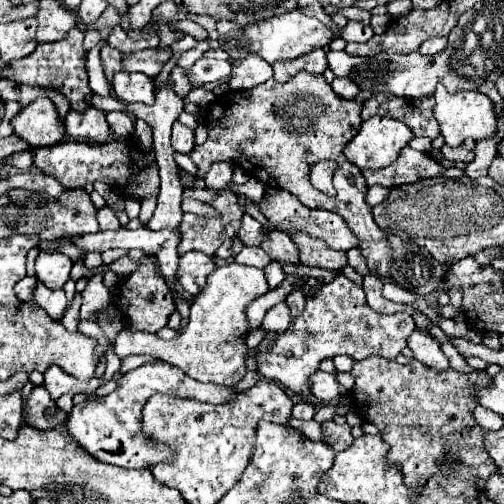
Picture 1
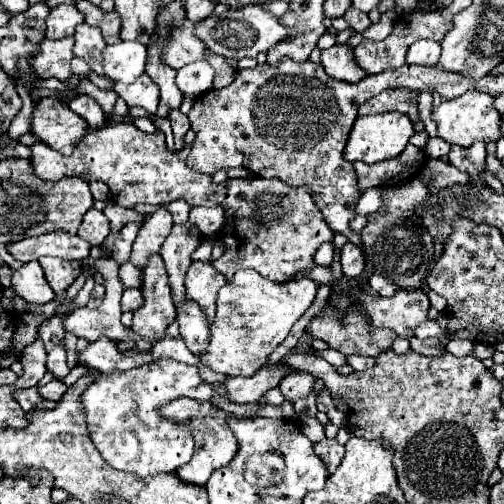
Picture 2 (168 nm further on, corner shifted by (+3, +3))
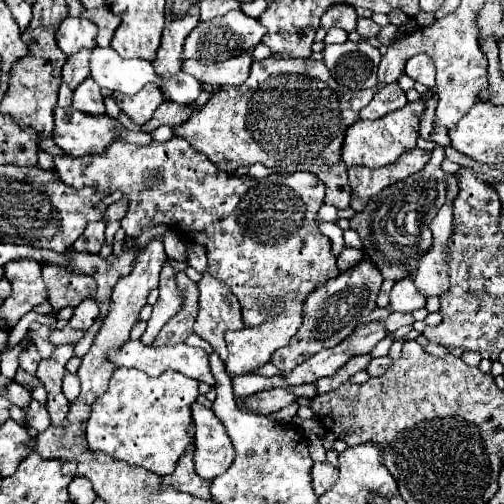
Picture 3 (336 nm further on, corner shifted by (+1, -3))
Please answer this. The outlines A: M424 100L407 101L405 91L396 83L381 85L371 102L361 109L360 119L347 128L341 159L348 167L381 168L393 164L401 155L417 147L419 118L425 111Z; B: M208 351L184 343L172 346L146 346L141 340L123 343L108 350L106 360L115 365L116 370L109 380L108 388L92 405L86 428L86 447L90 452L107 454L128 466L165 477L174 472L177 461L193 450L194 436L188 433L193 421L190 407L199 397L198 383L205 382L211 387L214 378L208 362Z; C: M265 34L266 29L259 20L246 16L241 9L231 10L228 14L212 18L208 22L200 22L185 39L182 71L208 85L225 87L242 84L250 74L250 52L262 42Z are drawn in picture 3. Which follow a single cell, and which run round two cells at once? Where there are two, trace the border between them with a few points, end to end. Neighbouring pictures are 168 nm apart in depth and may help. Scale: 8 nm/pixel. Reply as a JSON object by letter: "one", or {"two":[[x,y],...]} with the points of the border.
{"A":{"two":[[408,104],[390,111],[377,119],[360,119]]},"B":{"two":[[116,368],[136,368],[151,376],[175,369],[199,381]]},"C":{"two":[[250,51],[245,50],[236,56],[211,62],[193,58],[184,59]]}}

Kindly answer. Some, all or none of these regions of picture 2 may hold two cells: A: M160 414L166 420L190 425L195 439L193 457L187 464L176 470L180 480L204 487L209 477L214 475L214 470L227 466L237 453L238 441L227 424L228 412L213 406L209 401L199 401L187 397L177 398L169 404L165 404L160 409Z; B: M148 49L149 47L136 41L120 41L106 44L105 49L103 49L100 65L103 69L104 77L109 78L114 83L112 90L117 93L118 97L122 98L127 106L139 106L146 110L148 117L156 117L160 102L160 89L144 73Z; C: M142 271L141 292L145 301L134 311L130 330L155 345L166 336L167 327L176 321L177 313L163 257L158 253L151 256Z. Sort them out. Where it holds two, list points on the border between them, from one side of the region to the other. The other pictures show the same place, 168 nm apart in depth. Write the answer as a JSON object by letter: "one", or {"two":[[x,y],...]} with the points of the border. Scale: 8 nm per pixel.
{"A":"one","B":{"two":[[143,73],[131,83],[114,83]]},"C":"one"}

